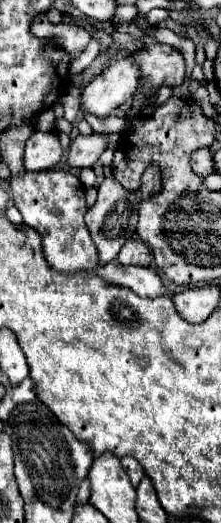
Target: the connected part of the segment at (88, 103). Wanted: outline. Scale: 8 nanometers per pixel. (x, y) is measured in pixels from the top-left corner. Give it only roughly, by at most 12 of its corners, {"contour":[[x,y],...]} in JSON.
{"contour":[[114,59],[80,95],[80,109],[108,117],[138,87],[138,67]]}

